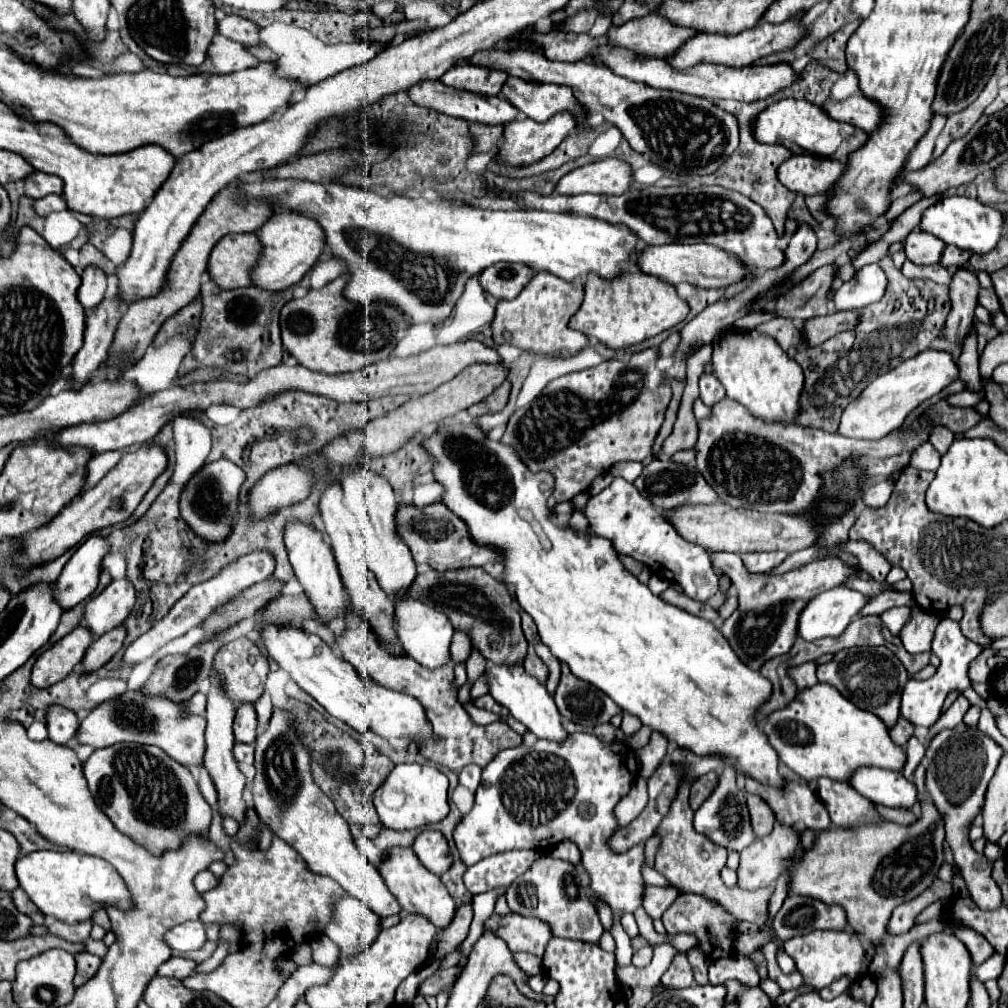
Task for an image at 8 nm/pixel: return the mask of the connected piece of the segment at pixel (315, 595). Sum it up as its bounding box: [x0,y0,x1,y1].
[284,520,346,624]

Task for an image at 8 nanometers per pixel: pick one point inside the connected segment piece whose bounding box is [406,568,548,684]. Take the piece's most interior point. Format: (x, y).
(476, 604)

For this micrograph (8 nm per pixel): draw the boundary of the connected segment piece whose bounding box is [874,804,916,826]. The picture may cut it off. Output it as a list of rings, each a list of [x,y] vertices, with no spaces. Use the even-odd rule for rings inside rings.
[[[876,804],[874,806],[878,810],[878,814],[886,820],[892,820],[892,822],[898,822],[898,824],[912,824],[916,820],[916,810],[914,808],[886,808],[882,804]]]

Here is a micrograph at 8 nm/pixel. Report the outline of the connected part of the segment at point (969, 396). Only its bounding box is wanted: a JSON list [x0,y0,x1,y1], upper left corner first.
[948,390,984,406]

